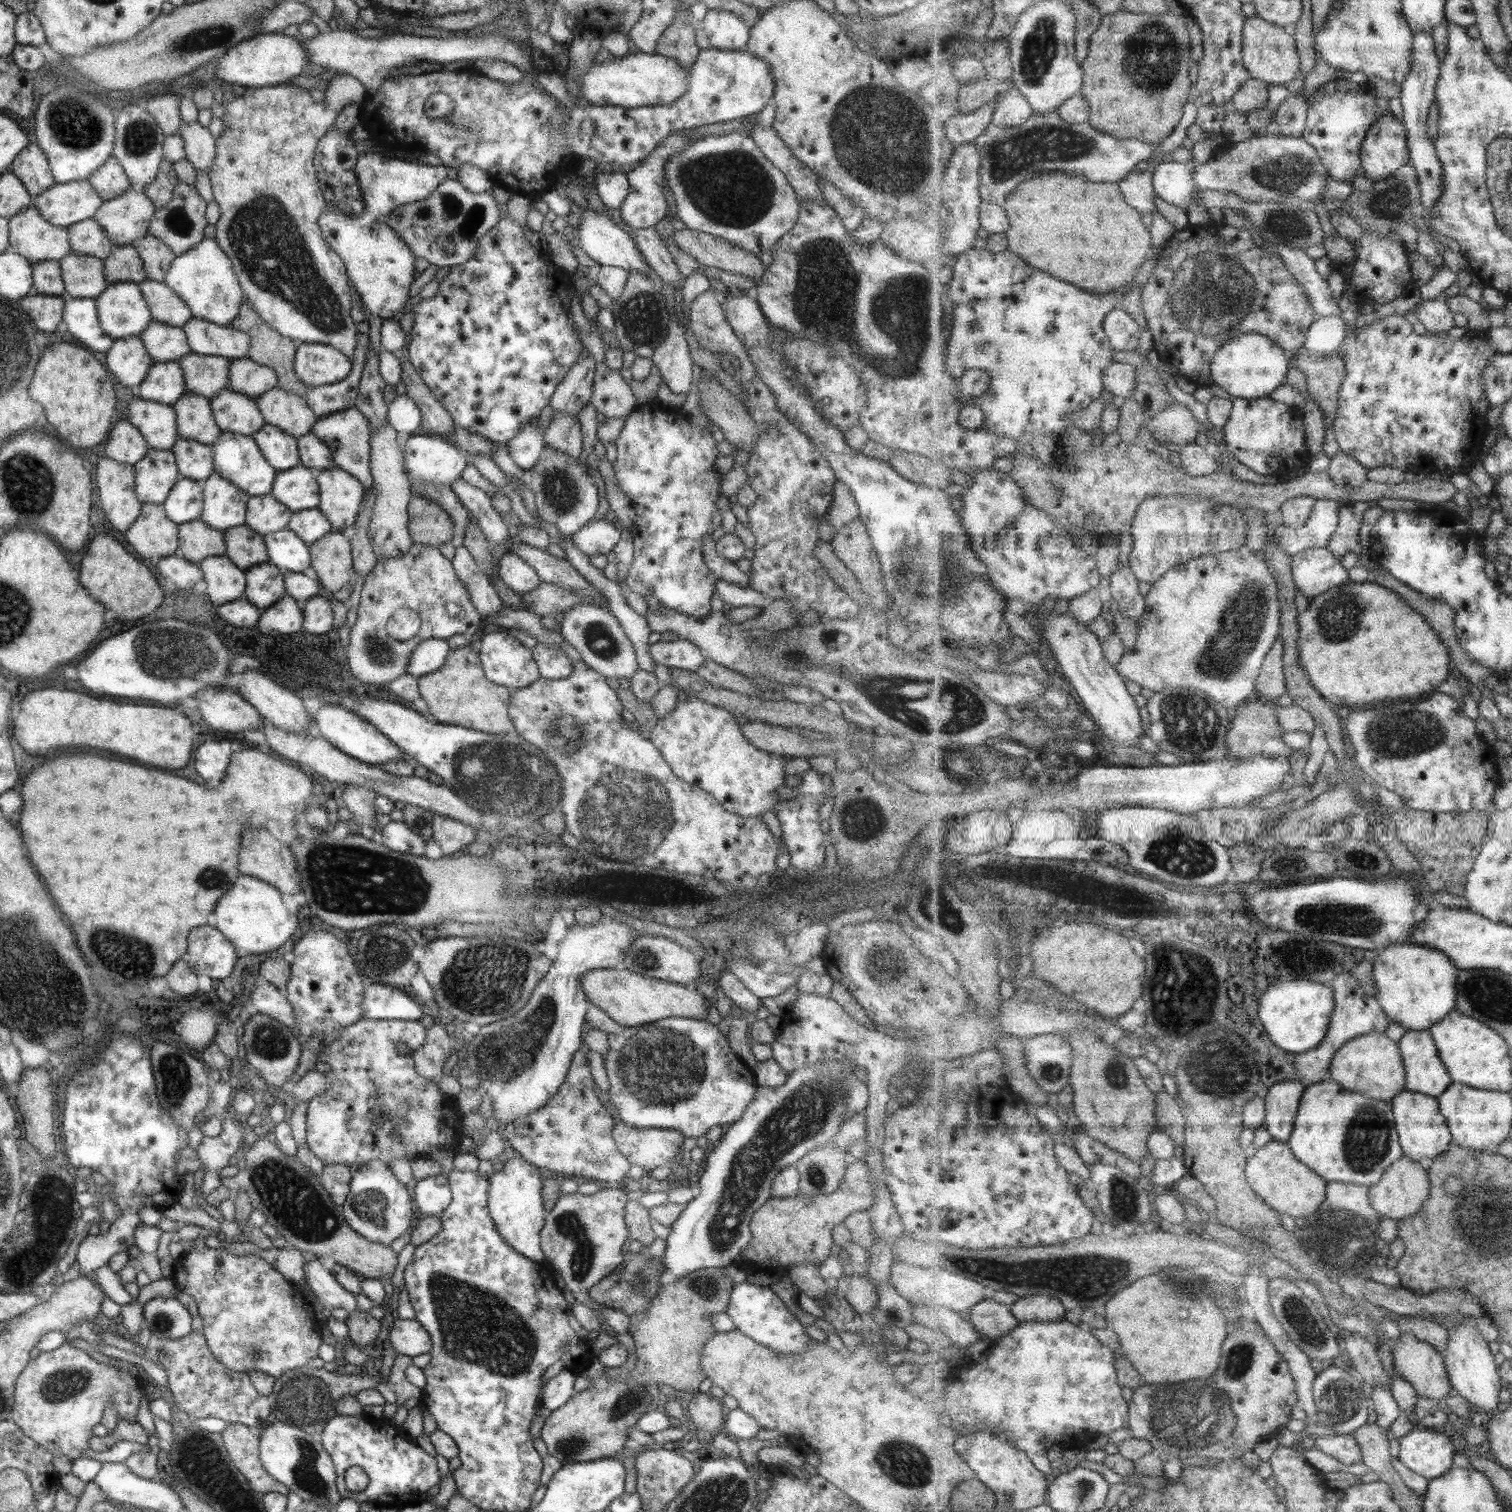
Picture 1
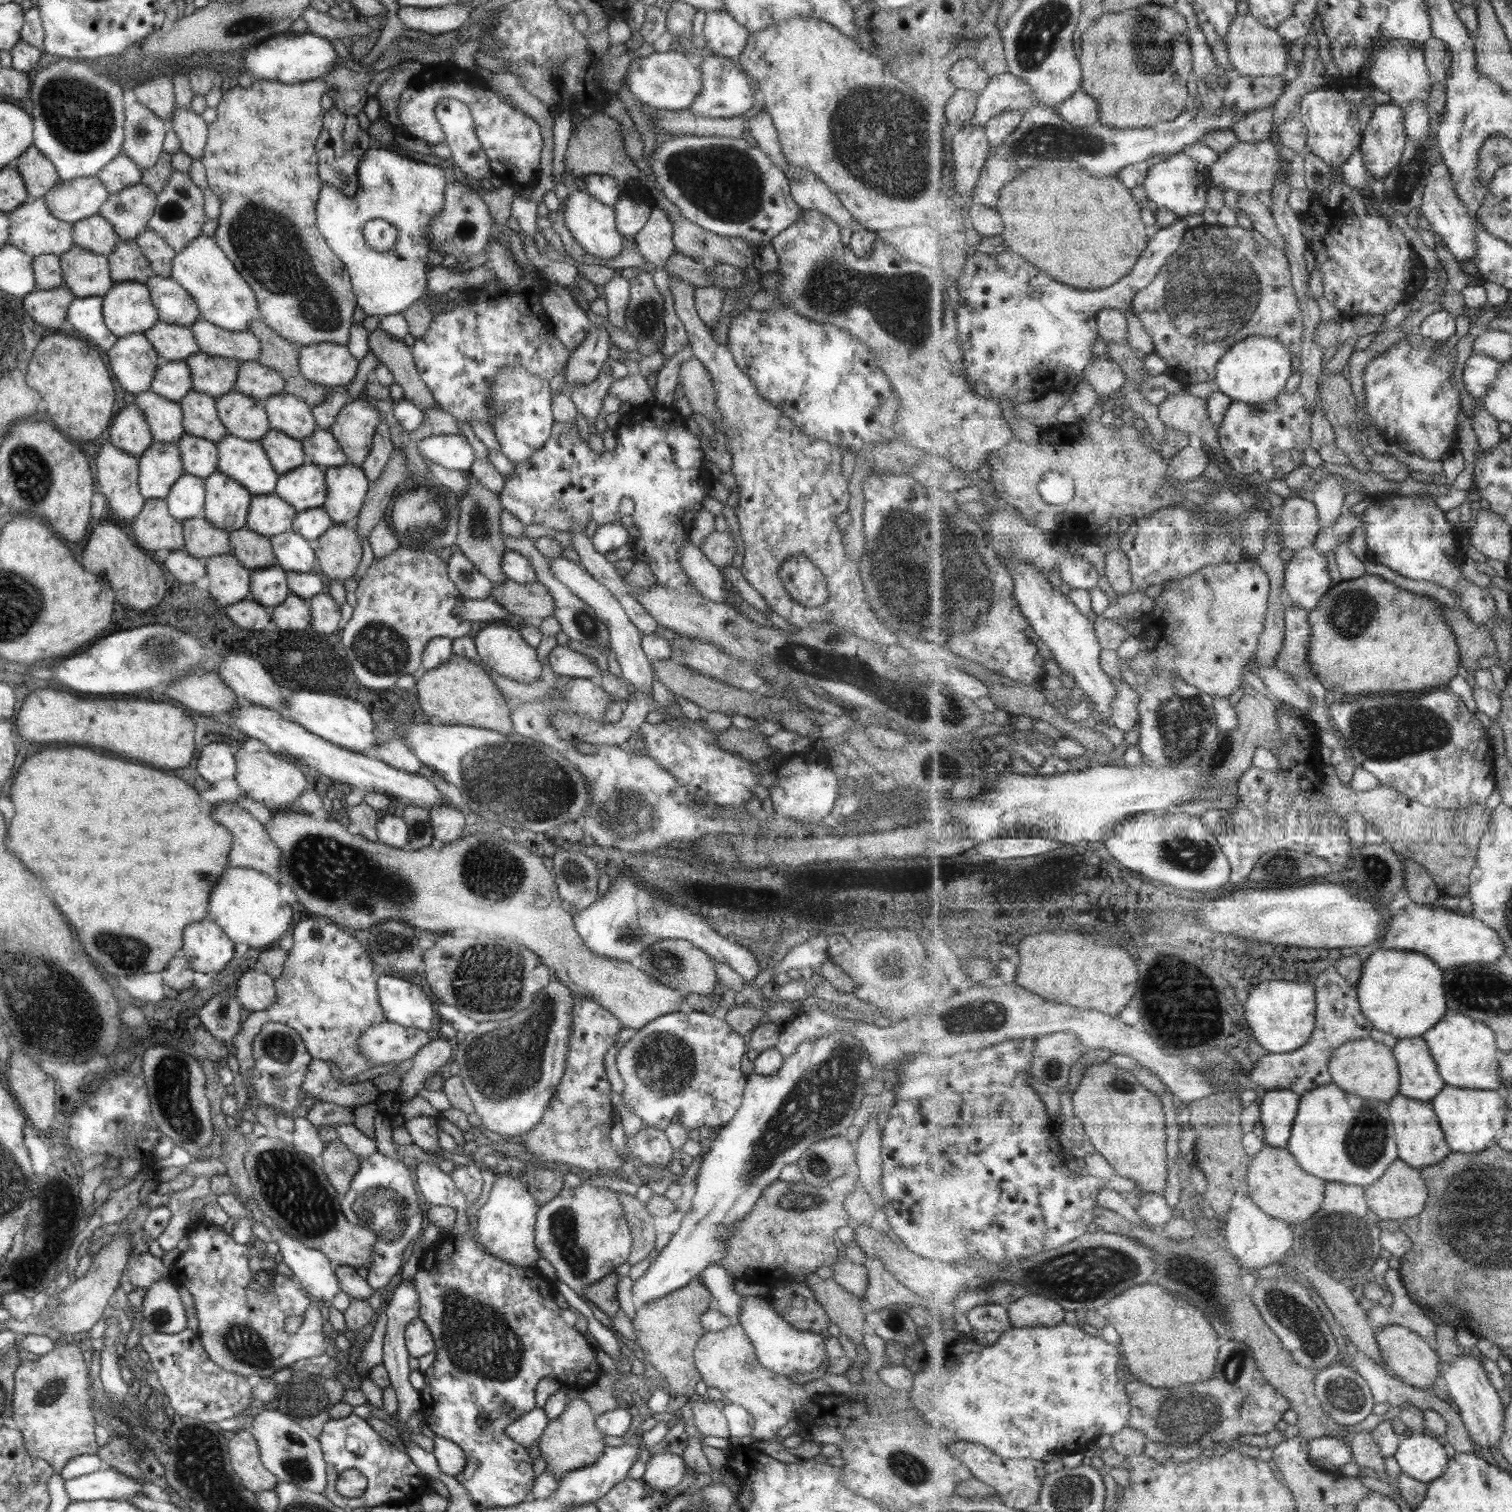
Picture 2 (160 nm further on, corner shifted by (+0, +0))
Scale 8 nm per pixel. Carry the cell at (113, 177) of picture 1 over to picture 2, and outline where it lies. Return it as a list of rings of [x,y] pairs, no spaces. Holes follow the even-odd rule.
[[[120,152],[96,174],[96,177],[103,183],[108,193],[116,193],[139,183],[140,171],[125,153]]]

